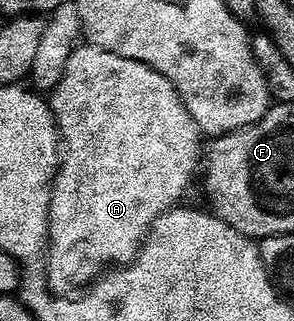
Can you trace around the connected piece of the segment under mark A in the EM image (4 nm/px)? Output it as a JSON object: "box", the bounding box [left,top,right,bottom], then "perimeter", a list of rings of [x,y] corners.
{"box":[46,46,204,293],"perimeter":[[[79,46],[68,58],[64,78],[60,78],[52,93],[52,115],[64,145],[64,159],[50,193],[46,273],[54,280],[54,292],[59,293],[69,290],[70,284],[81,284],[85,289],[90,276],[103,275],[102,264],[110,264],[110,260],[130,260],[130,252],[138,254],[134,244],[138,244],[138,236],[146,232],[146,224],[150,224],[166,204],[182,200],[189,190],[194,171],[200,168],[198,151],[204,136],[182,96],[164,74],[93,46]]]}

